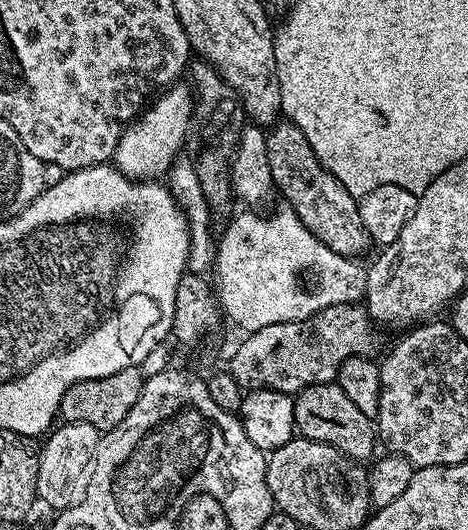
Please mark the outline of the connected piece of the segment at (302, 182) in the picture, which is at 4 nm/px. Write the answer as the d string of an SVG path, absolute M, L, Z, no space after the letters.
M279 120L269 127L266 142L274 189L278 194L282 193L281 201L287 202L295 209L296 215L308 231L312 232L321 244L327 245L332 252L346 258L357 259L366 249L371 249L368 228L364 228L364 220L360 220L358 199L349 194L348 188L344 188L344 184L340 184L340 180L336 180L336 176L332 176L332 172L324 168L324 164L320 164L316 152L312 152L312 144L304 140L304 132L300 132L300 128L296 128L296 124L292 124L289 120Z

